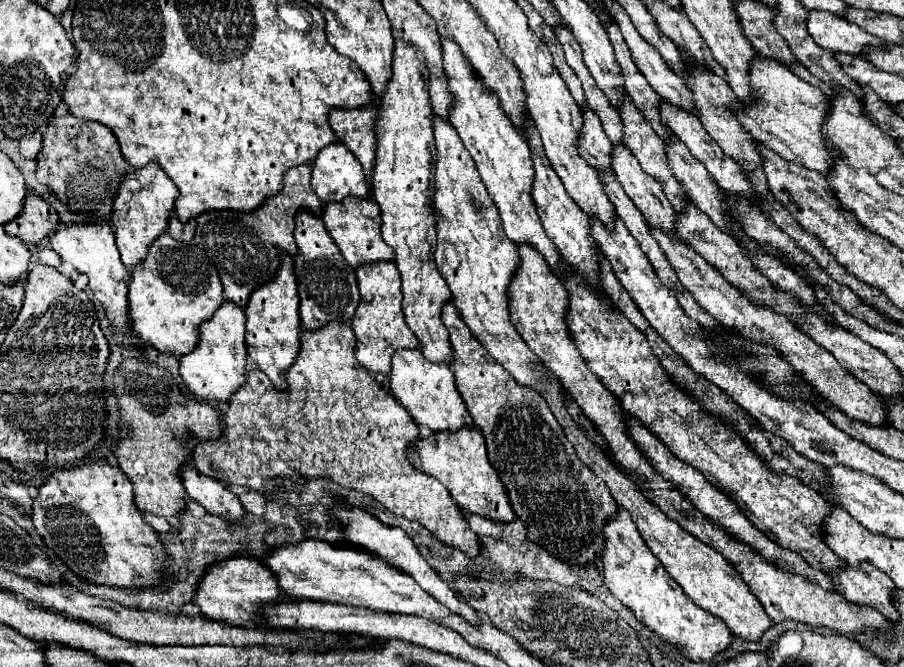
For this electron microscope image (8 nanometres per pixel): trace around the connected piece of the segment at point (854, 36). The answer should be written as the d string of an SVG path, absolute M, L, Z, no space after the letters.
M809 10L807 32L815 40L815 44L831 52L859 54L863 46L881 44L877 36L871 36L857 24L851 24L841 16L835 14L831 16L829 12L819 12L819 10Z

